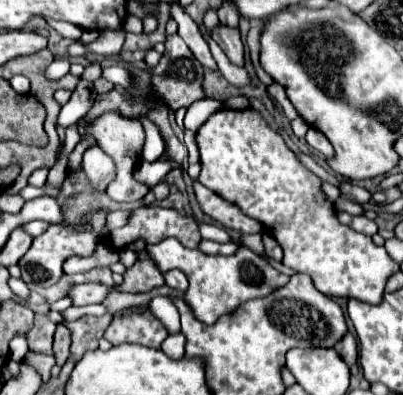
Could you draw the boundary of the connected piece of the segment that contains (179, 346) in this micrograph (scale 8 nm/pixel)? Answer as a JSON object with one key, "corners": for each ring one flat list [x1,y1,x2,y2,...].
{"corners":[[182,333,168,335,163,341,161,349,172,359,180,359,184,356,186,338]]}

